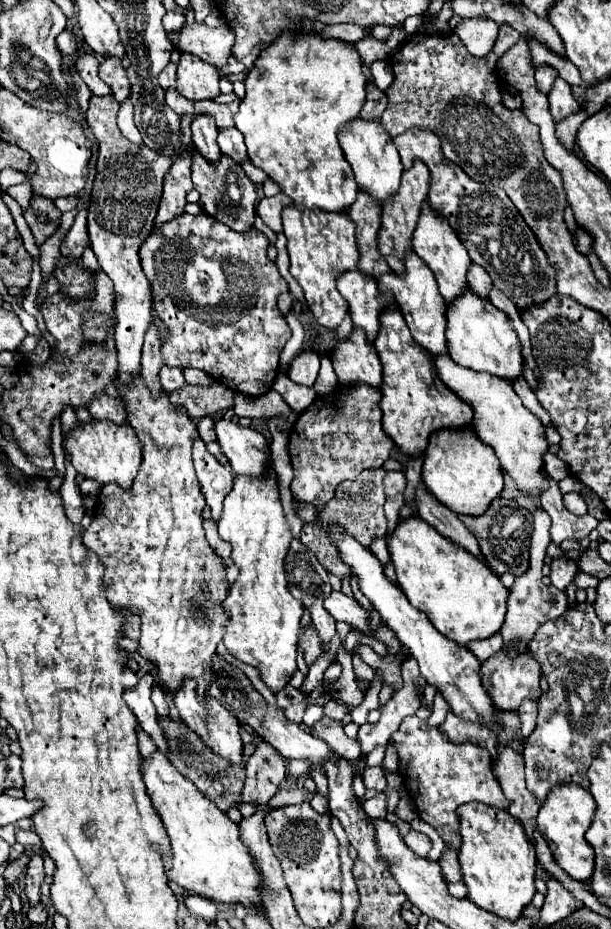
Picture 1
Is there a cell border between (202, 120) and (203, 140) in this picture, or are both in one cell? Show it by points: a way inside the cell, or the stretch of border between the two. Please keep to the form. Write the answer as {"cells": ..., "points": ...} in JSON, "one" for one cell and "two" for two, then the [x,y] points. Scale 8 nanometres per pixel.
{"cells":"one","points":[[195,128]]}

